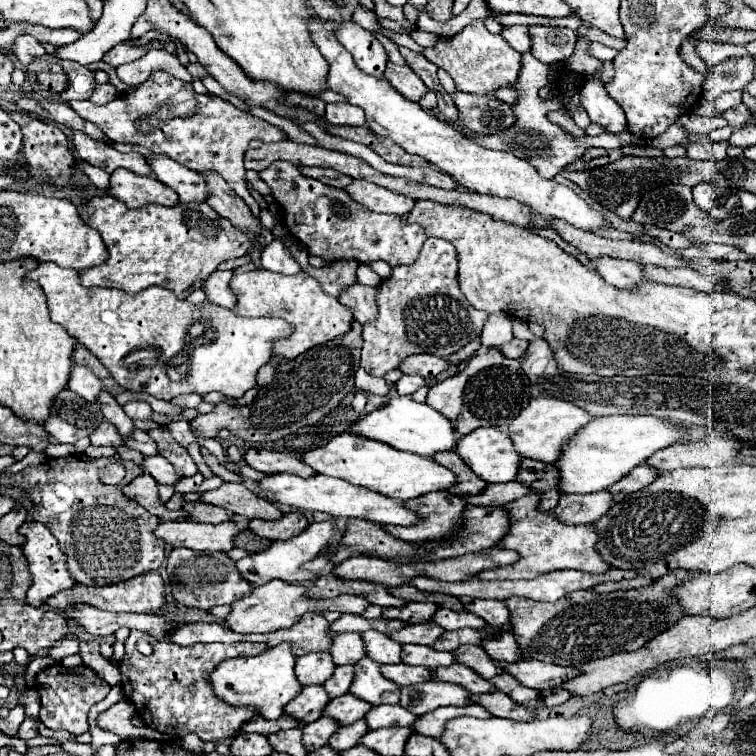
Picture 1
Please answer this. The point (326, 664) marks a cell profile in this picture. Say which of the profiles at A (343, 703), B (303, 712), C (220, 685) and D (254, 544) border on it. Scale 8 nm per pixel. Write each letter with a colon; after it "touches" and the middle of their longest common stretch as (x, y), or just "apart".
A: apart
B: touches (314, 683)
C: touches (298, 675)
D: apart

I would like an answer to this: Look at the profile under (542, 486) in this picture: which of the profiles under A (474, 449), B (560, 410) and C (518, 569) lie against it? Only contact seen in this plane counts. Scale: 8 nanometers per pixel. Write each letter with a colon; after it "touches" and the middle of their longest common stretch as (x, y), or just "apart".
A: touches (519, 469)
B: touches (538, 460)
C: touches (539, 502)

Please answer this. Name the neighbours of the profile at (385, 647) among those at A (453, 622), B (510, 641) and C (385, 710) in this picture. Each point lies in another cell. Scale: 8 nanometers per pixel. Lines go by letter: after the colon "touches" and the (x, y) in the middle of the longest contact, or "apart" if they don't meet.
A: apart
B: apart
C: apart

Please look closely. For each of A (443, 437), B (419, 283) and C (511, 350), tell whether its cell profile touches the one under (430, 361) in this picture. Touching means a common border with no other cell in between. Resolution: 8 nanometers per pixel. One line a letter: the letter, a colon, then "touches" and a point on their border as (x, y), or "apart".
A: apart
B: touches (422, 353)
C: apart

